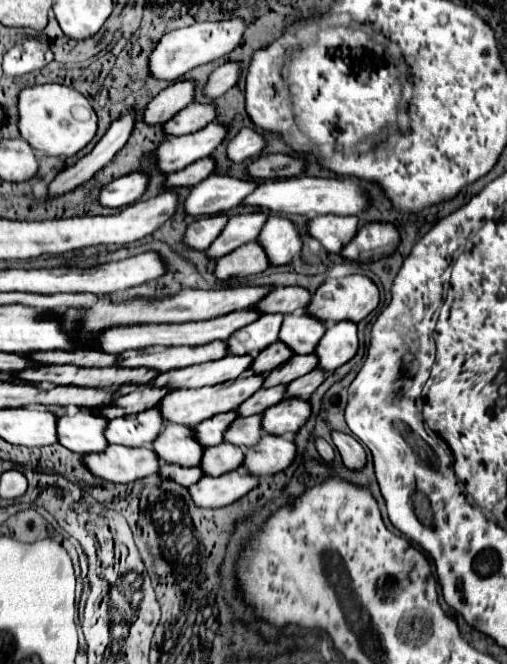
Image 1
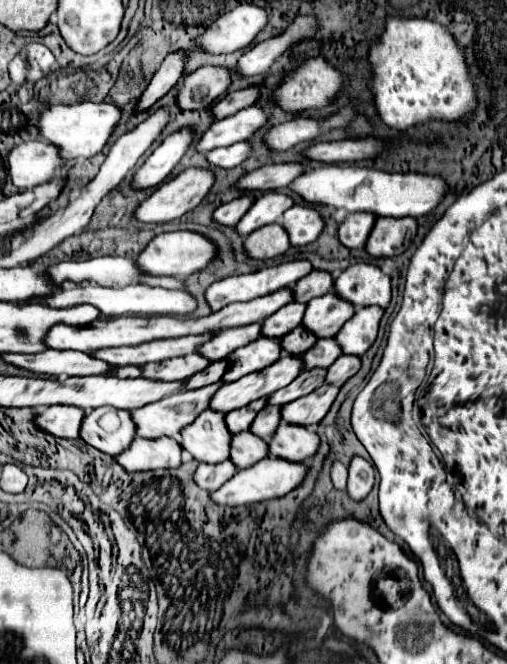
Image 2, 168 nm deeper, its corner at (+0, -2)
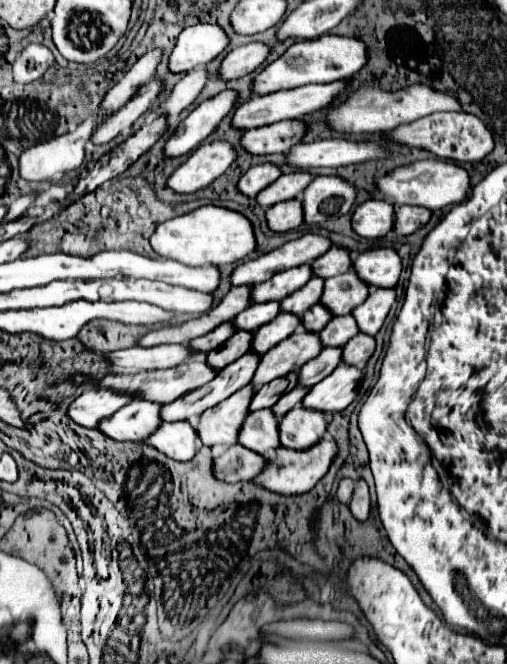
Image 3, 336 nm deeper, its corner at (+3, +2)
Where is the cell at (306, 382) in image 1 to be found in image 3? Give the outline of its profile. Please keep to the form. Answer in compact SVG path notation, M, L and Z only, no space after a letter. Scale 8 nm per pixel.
M357 333L357 337L349 339L349 343L343 347L343 361L363 369L373 351L375 351L375 337L367 333Z

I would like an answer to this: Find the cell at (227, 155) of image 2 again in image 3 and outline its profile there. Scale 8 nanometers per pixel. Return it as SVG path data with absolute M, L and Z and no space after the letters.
M301 119L279 121L275 125L249 129L243 135L241 145L253 155L281 153L281 151L289 151L293 145L297 145L301 141L301 137L305 135L305 131L307 131L307 123Z

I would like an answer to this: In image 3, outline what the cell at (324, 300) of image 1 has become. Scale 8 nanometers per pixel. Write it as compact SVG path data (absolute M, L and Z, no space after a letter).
M375 247L359 253L353 261L359 277L369 285L379 287L395 287L403 269L401 257L393 247Z

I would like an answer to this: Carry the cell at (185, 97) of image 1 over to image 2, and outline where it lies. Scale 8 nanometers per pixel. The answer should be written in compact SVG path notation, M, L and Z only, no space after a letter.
M200 67L186 75L182 89L178 89L176 105L182 111L200 111L216 101L230 83L230 71L224 67Z

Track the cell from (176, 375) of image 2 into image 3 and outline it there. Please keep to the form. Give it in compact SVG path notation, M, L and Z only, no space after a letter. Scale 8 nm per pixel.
M225 321L225 325L219 325L217 329L213 329L213 331L205 333L205 335L193 339L193 341L191 341L191 347L193 347L197 353L209 353L211 349L221 347L233 333L235 333L233 321Z

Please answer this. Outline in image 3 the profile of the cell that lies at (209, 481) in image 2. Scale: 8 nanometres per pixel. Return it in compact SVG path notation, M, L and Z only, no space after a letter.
M237 443L215 457L213 471L217 479L227 481L227 483L237 483L237 481L249 481L257 477L257 473L261 473L265 465L267 465L265 457Z

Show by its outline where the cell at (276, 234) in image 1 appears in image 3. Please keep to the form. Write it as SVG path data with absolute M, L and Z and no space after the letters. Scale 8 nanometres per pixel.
M319 175L309 183L303 193L305 223L325 223L333 213L335 217L347 215L357 199L357 187L339 175Z

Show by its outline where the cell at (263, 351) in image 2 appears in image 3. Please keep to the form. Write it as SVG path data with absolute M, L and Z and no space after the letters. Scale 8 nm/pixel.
M279 313L273 321L261 325L261 329L255 331L251 349L255 353L259 353L259 355L267 353L271 347L275 347L277 343L281 343L289 335L293 335L299 323L301 323L301 317L297 317L293 313Z

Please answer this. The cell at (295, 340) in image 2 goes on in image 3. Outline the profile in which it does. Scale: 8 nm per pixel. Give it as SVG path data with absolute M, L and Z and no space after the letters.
M317 303L317 305L313 305L311 309L305 311L305 315L303 315L303 327L305 327L307 331L319 333L319 331L329 323L331 317L333 317L333 315L329 313L329 309L325 309L325 305Z

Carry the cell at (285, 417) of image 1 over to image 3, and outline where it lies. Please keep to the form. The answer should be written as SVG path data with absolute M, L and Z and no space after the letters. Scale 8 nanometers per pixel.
M341 363L331 375L319 381L303 399L309 409L319 409L323 413L339 413L349 407L359 395L361 381L365 379L363 369Z

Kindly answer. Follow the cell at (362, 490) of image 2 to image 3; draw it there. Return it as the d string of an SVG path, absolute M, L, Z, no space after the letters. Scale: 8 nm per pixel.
M359 481L357 483L357 489L353 493L353 499L349 503L349 509L353 513L353 517L357 521L367 521L369 519L369 511L371 511L371 505L369 505L369 489L367 489L367 483L365 481Z

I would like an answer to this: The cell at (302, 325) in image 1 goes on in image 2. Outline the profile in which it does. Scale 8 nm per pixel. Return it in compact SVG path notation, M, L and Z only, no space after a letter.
M334 293L322 295L312 299L306 305L302 325L304 329L310 329L310 333L316 333L318 339L334 337L342 325L354 315L354 305L342 301Z

